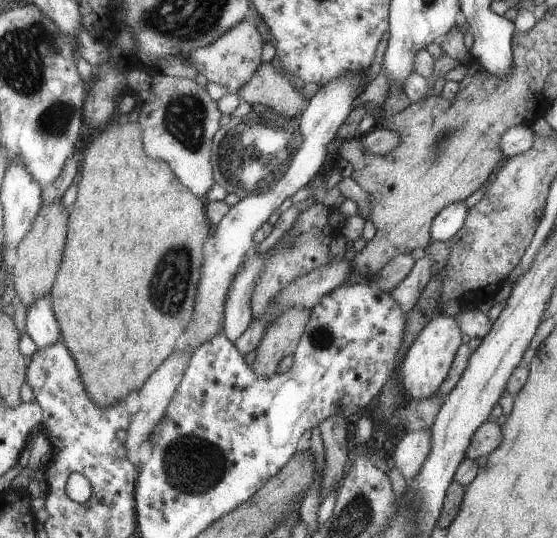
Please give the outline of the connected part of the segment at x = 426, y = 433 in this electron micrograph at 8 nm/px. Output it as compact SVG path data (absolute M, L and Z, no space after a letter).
M430 427L408 431L396 444L394 452L388 456L390 467L397 468L404 480L412 480L424 464L430 450L430 433Z

